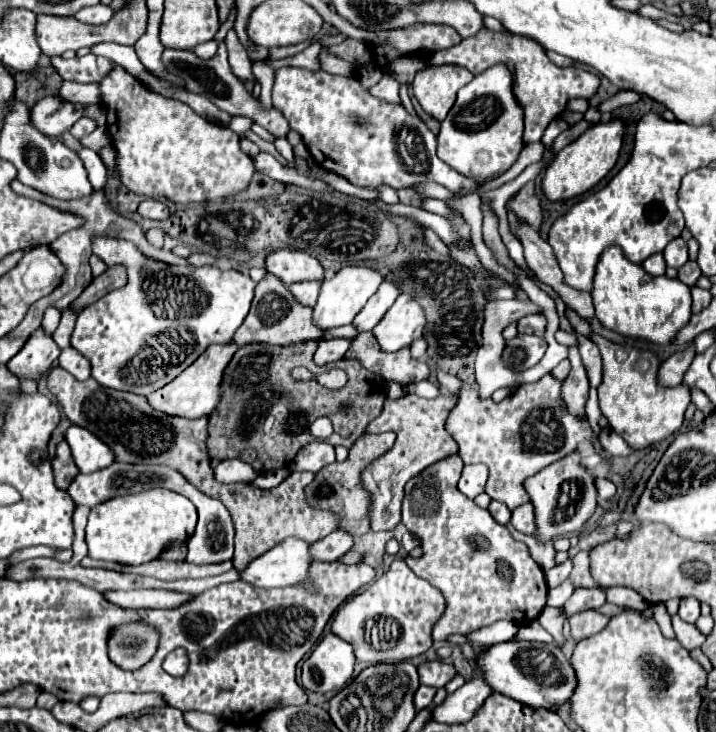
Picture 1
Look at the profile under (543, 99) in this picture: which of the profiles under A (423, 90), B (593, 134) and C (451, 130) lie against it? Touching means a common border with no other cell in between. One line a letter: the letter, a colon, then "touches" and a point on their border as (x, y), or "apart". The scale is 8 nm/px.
A: touches (454, 64)
B: apart
C: touches (513, 94)

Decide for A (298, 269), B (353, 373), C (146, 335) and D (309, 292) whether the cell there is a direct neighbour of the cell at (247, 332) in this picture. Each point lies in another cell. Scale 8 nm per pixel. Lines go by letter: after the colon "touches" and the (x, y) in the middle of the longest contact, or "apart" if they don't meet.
A: touches (277, 278)
B: touches (278, 345)
C: touches (247, 313)
D: touches (294, 299)

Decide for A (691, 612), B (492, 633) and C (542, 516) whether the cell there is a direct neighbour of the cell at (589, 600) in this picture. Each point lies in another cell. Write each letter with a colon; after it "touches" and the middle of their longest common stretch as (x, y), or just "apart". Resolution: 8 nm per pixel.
A: apart
B: apart
C: apart

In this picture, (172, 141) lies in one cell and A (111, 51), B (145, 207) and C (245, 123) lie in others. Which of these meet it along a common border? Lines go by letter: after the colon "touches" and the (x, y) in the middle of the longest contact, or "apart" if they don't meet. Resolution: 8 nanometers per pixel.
A: touches (135, 77)
B: touches (156, 199)
C: touches (234, 131)

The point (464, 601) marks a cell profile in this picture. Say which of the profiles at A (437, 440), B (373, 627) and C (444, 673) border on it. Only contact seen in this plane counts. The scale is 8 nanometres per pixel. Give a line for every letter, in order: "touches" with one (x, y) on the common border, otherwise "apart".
A: touches (417, 474)
B: touches (435, 588)
C: apart

